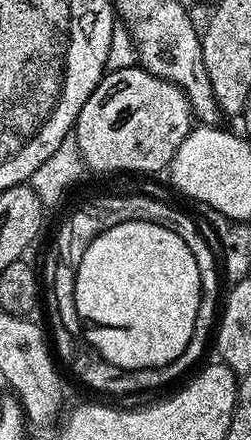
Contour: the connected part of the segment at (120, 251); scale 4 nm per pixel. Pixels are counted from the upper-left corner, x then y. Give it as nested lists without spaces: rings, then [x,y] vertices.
[[[126,220],[121,225],[113,225],[105,233],[101,233],[85,249],[85,257],[81,257],[81,265],[76,269],[76,309],[82,323],[82,338],[91,351],[98,354],[107,362],[123,367],[125,370],[139,370],[146,367],[165,366],[174,364],[175,359],[183,355],[183,350],[196,338],[194,333],[194,321],[197,319],[199,294],[201,293],[201,281],[198,277],[197,264],[193,254],[189,251],[185,241],[170,227],[162,227],[159,224],[151,224],[147,220]]]

